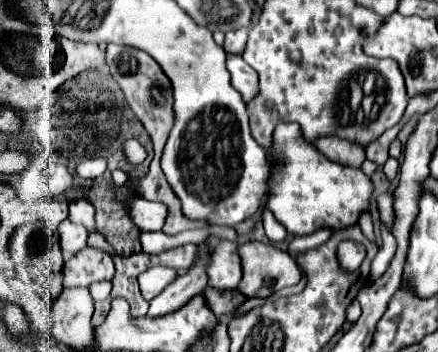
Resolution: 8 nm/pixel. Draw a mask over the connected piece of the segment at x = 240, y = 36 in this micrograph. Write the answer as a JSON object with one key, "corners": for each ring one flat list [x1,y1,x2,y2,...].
{"corners":[[239,29,239,31,231,31,225,35,225,43,223,43,223,49,225,53,235,53,235,55,241,55,243,49,245,49,245,43,247,43,247,29]]}

